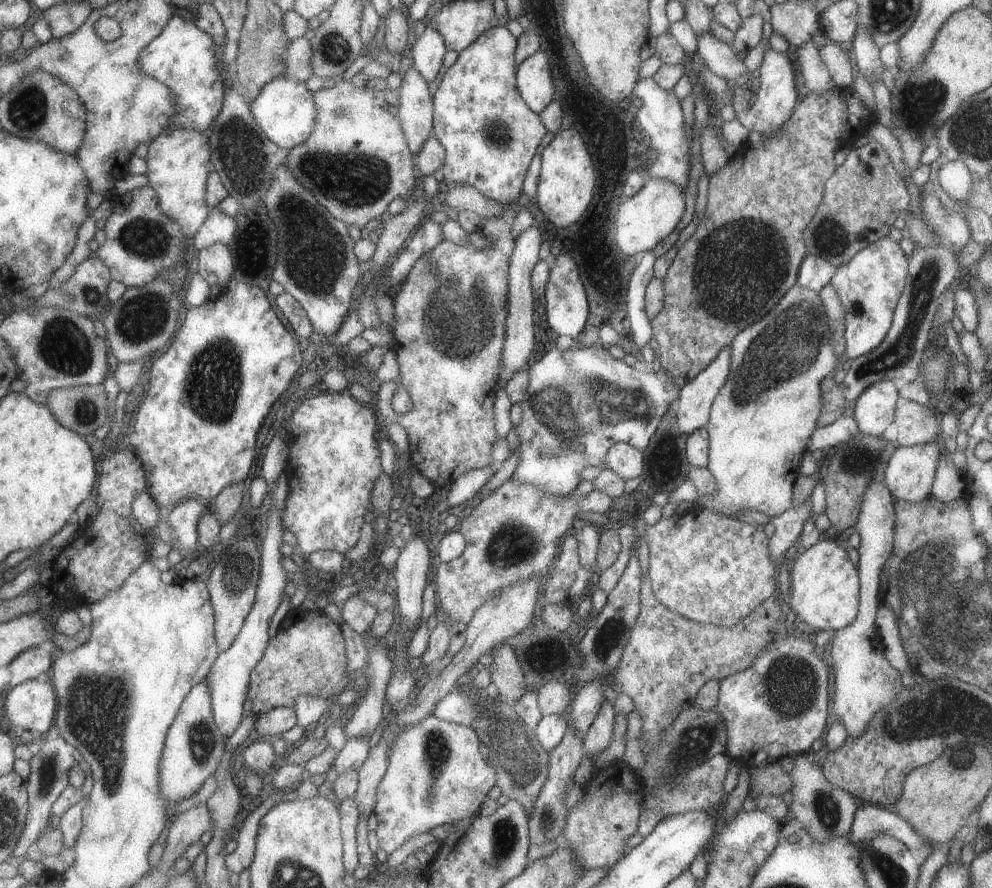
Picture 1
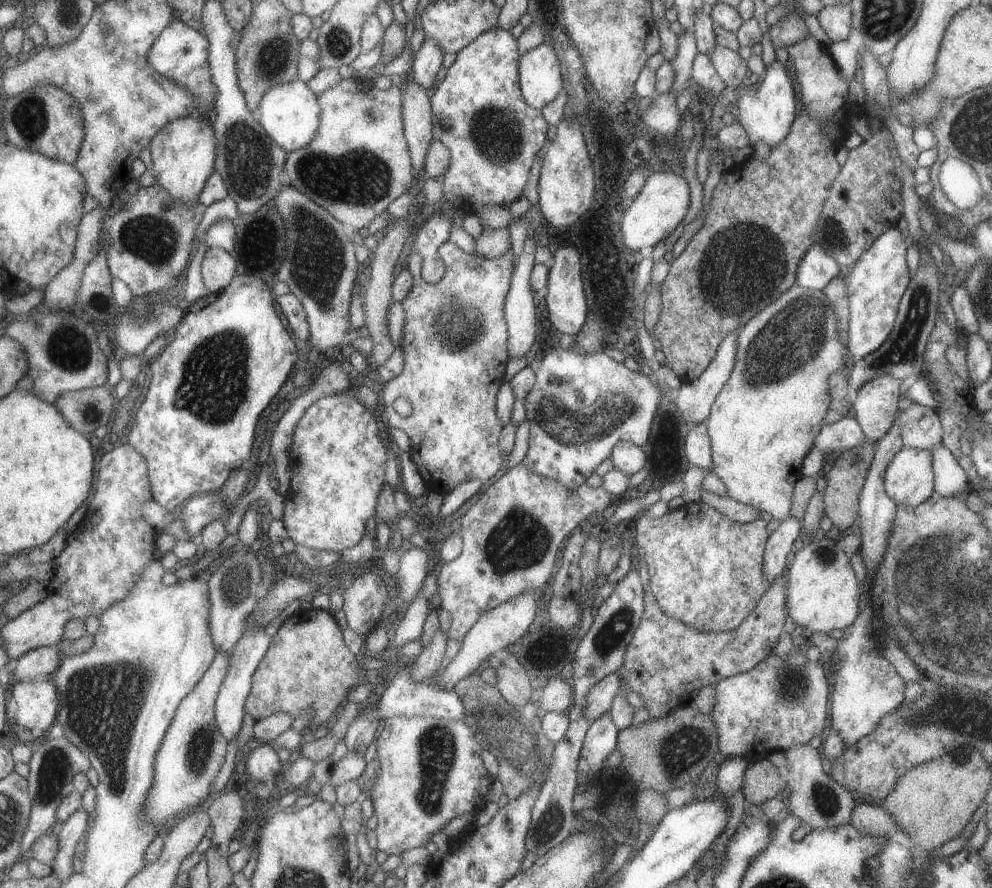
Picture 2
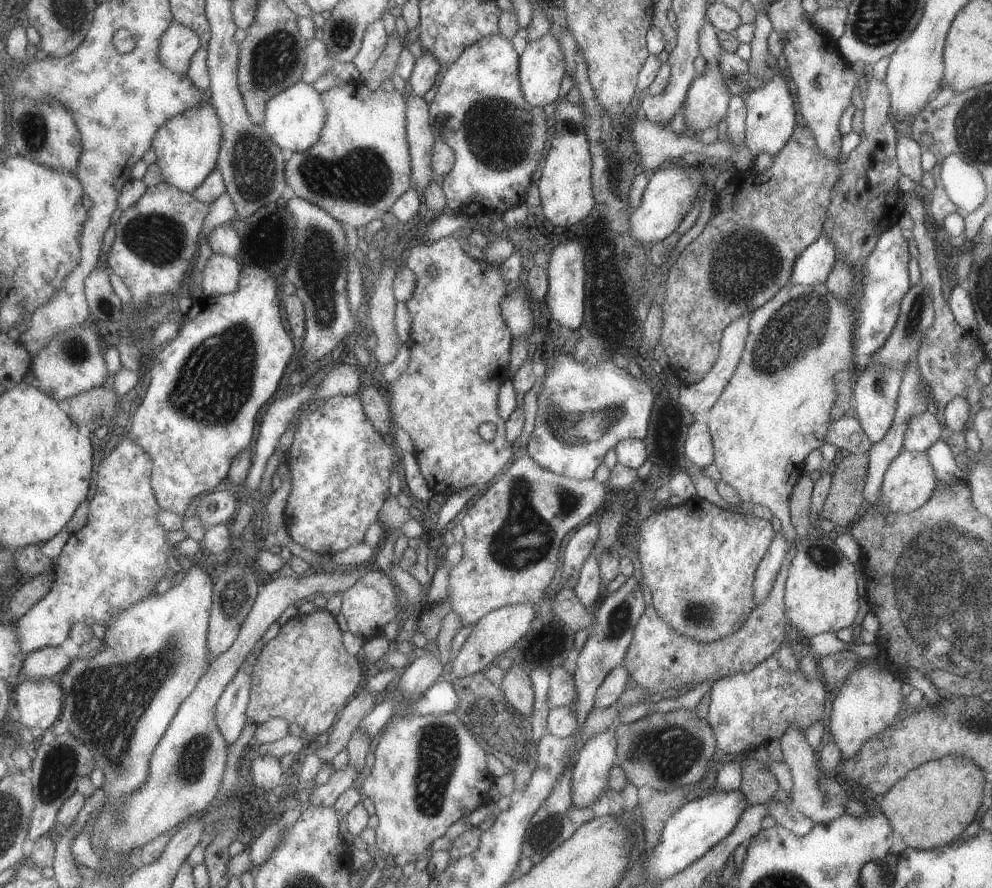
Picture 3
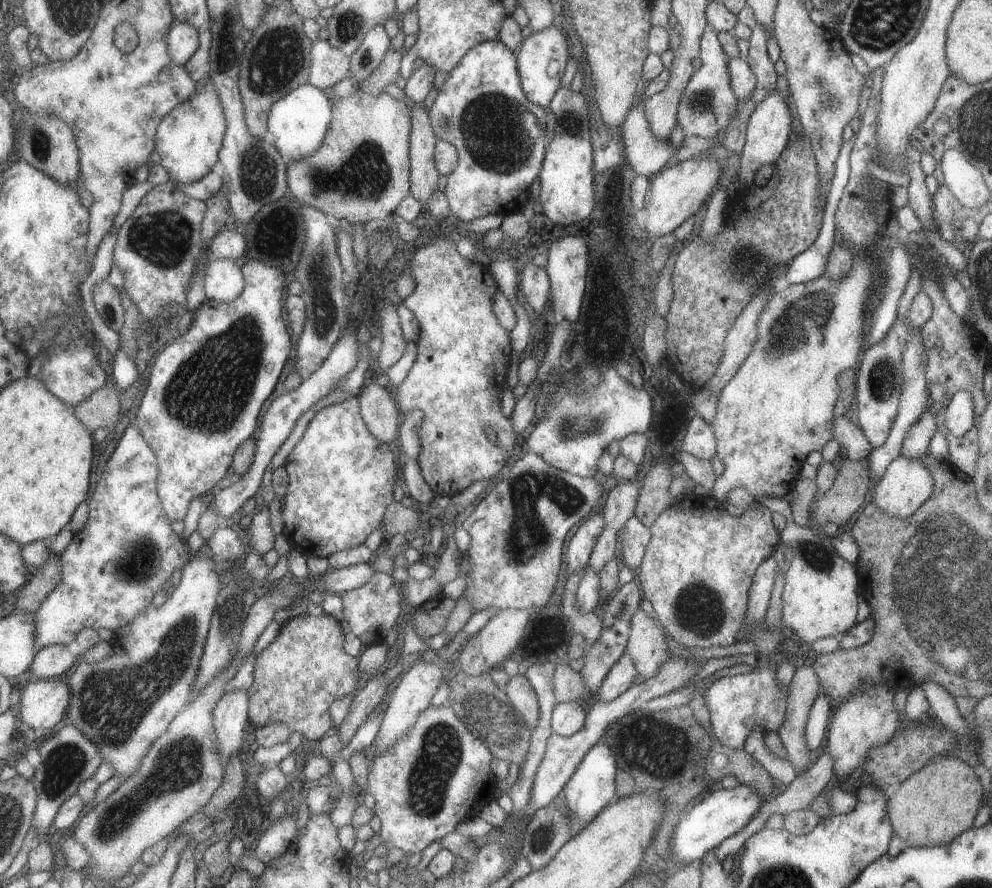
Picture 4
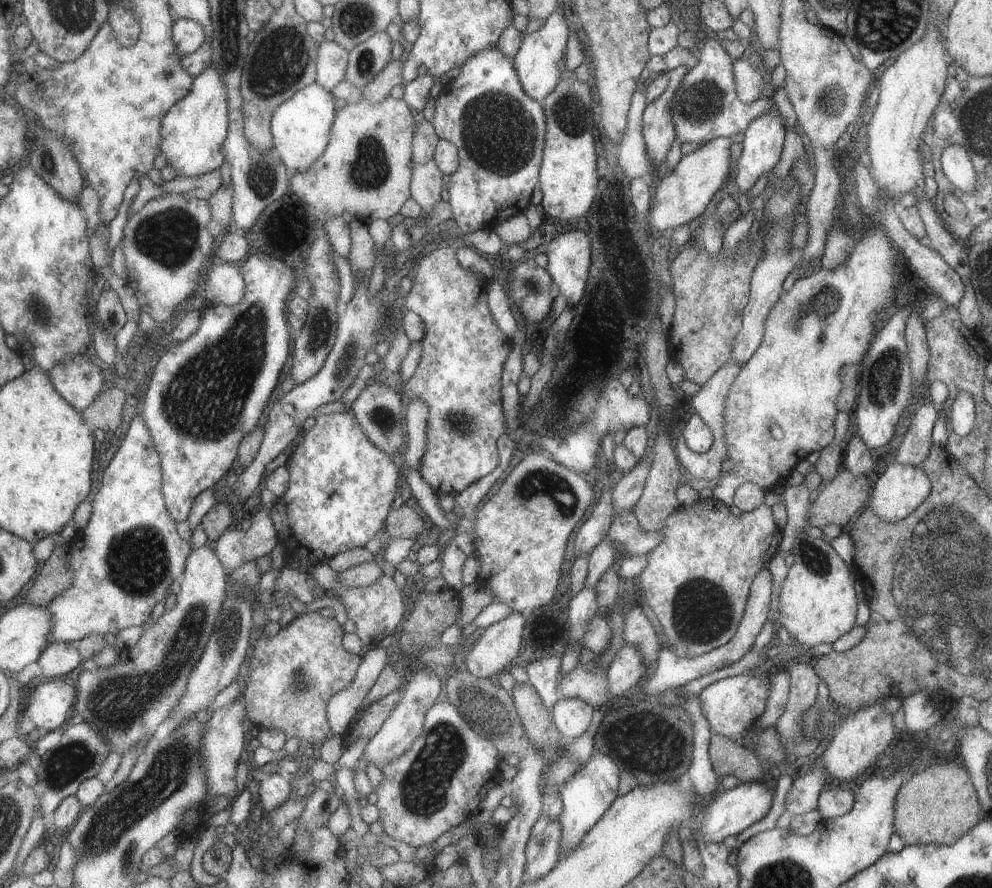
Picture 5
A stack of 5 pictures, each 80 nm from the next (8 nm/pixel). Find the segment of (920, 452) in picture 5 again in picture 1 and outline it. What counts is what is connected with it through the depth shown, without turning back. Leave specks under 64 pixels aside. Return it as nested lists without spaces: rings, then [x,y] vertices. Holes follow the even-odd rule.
[[[898,397],[894,410],[897,446],[936,442],[940,432],[938,421],[929,407]]]

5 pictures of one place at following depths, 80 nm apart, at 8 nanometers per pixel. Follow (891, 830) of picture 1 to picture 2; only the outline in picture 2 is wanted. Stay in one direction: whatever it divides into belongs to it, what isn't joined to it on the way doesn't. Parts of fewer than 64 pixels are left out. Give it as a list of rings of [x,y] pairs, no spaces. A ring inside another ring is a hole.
[[[878,803],[859,804],[852,808],[849,815],[850,823],[858,830],[859,834],[872,837],[885,837],[887,830],[898,828],[899,824],[890,817]]]

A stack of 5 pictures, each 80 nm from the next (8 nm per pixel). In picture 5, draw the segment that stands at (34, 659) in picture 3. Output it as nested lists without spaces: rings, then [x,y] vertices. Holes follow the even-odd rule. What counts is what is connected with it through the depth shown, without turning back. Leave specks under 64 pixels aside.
[[[51,642],[38,660],[40,676],[52,680],[58,676],[70,675],[81,669],[84,660],[74,644]]]

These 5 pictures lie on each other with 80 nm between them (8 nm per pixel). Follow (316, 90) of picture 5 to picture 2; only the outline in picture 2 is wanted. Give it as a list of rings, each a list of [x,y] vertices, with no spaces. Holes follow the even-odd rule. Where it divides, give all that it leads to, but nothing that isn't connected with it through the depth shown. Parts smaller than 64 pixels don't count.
[[[301,78],[292,83],[277,85],[263,97],[257,114],[271,138],[287,152],[309,146],[322,125],[322,104],[319,97]]]

